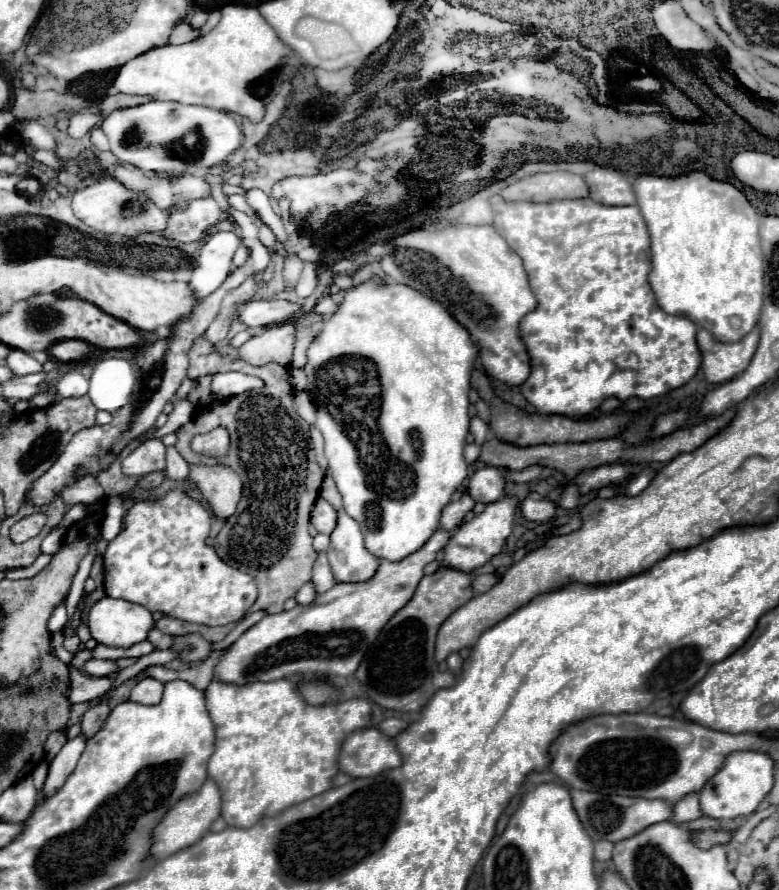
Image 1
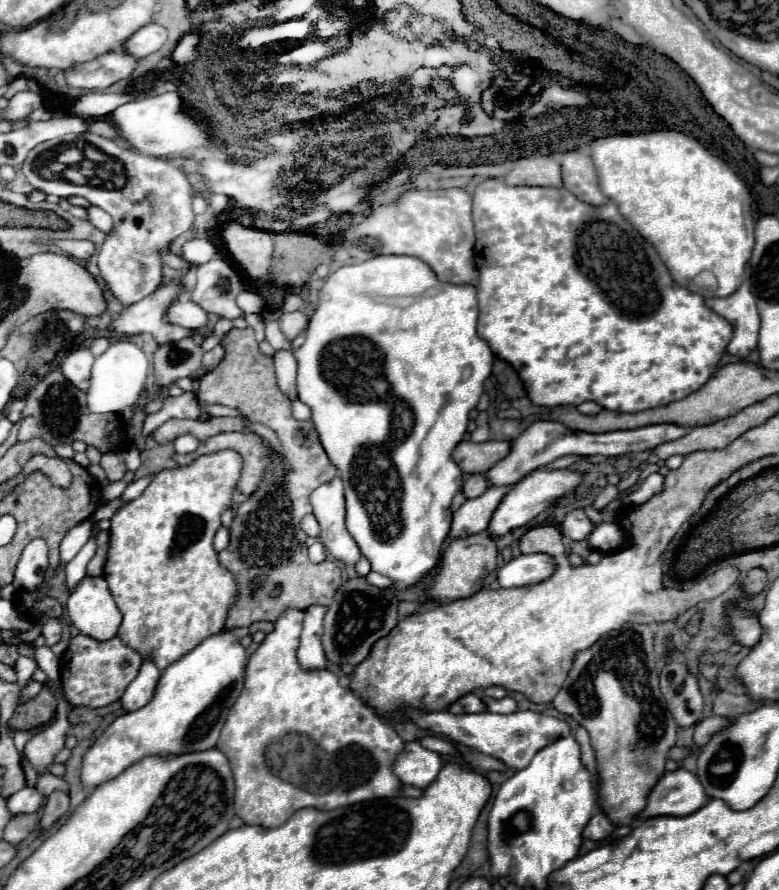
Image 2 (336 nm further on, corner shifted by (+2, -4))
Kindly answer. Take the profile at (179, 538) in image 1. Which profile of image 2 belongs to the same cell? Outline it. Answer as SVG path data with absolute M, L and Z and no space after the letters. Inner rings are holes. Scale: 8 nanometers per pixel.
M218 451L212 455L202 455L188 467L164 469L154 475L152 483L138 499L126 503L112 517L110 547L102 577L106 579L110 593L124 615L118 637L144 657L152 653L160 671L182 659L206 637L224 631L230 607L238 597L238 583L234 575L218 563L218 553L214 551L212 539L222 525L222 511L232 503L240 469L242 459L236 451Z

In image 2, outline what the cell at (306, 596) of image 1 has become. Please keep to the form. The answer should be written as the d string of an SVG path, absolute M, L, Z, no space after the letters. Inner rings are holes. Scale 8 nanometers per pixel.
M286 609L274 621L274 631L250 655L244 689L228 713L216 745L228 757L234 773L234 811L248 825L280 827L302 807L330 811L368 799L398 795L400 781L392 773L392 761L402 751L404 741L356 693L344 689L334 673L328 669L308 673L298 667L296 649L300 645L302 623L304 613L300 609ZM288 733L306 735L324 751L360 749L360 785L346 791L312 795L274 775L266 761L266 749Z

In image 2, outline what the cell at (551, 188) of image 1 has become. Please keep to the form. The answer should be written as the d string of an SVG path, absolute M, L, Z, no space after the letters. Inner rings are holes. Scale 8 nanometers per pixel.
M526 157L518 159L514 169L504 177L508 185L532 185L532 187L562 187L560 165L552 157Z

